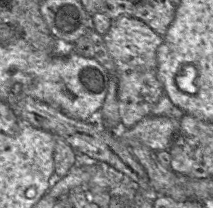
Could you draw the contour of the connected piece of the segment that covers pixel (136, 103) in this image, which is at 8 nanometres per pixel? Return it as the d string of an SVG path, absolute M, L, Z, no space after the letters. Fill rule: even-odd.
M120 16L112 21L110 29L103 38L116 67L120 126L129 129L151 115L152 109L165 94L163 85L157 77L157 49L163 43L164 37L140 19Z

